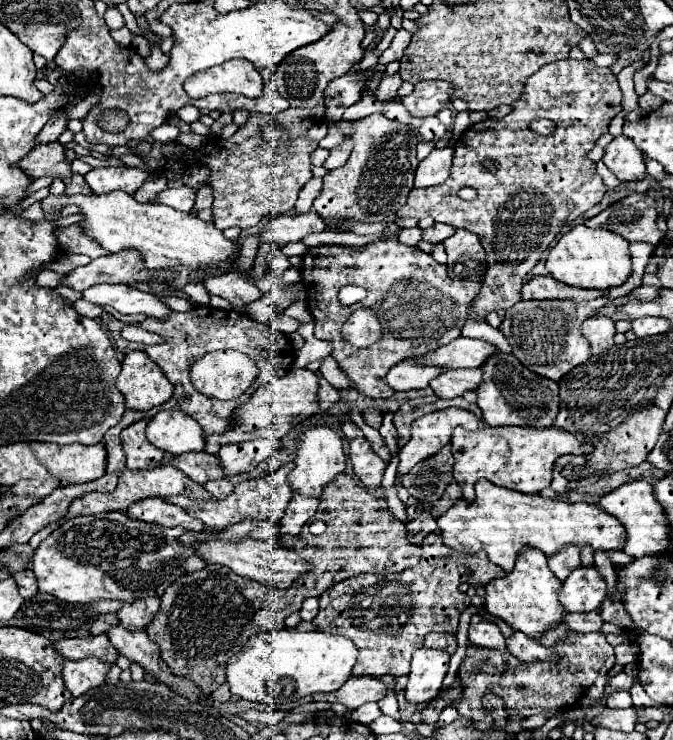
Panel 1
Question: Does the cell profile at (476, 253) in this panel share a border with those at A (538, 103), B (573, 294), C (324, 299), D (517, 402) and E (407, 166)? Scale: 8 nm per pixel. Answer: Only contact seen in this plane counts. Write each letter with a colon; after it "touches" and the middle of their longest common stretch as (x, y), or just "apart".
A: touches (482, 247)
B: apart
C: touches (459, 279)
D: apart
E: apart

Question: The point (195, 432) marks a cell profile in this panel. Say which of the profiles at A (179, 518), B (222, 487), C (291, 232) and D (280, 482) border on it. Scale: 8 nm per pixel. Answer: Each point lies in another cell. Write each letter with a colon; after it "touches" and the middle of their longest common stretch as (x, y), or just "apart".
A: apart
B: apart
C: apart
D: apart

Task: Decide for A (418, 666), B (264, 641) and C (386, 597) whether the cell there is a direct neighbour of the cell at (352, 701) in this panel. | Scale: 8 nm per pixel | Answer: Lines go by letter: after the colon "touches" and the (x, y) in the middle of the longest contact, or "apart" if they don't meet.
A: apart
B: touches (333, 691)
C: touches (365, 675)

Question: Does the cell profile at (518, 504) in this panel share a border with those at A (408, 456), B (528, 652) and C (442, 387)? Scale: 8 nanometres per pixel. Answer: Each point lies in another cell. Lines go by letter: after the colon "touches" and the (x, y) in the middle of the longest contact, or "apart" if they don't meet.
A: apart
B: apart
C: apart

